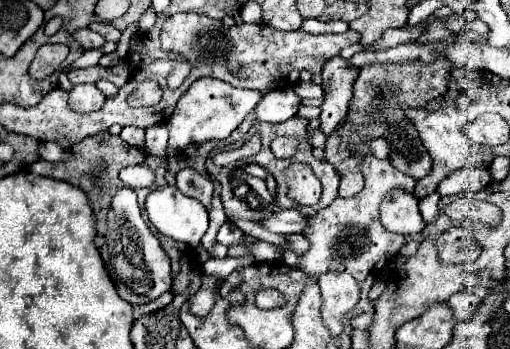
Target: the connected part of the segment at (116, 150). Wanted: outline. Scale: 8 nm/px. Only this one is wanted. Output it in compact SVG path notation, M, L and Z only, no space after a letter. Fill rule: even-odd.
M108 131L100 133L100 135L92 135L88 139L82 139L78 145L72 145L68 151L66 151L66 161L64 163L56 163L50 167L50 175L56 177L56 179L62 179L62 181L68 181L76 187L80 187L88 199L90 199L90 205L92 209L96 211L96 217L98 217L98 223L96 223L96 231L100 235L106 233L106 219L108 219L108 209L110 209L110 199L112 195L122 187L122 181L118 179L118 171L122 167L128 167L128 165L134 165L134 163L150 163L152 171L156 173L156 187L166 187L168 181L166 181L166 169L168 169L168 161L166 159L158 159L158 157L152 157L152 155L146 155L144 151L124 143L120 137L114 137L110 135ZM86 167L104 167L104 179L102 179L102 185L104 189L96 189L92 183L90 183L90 175L86 175Z

